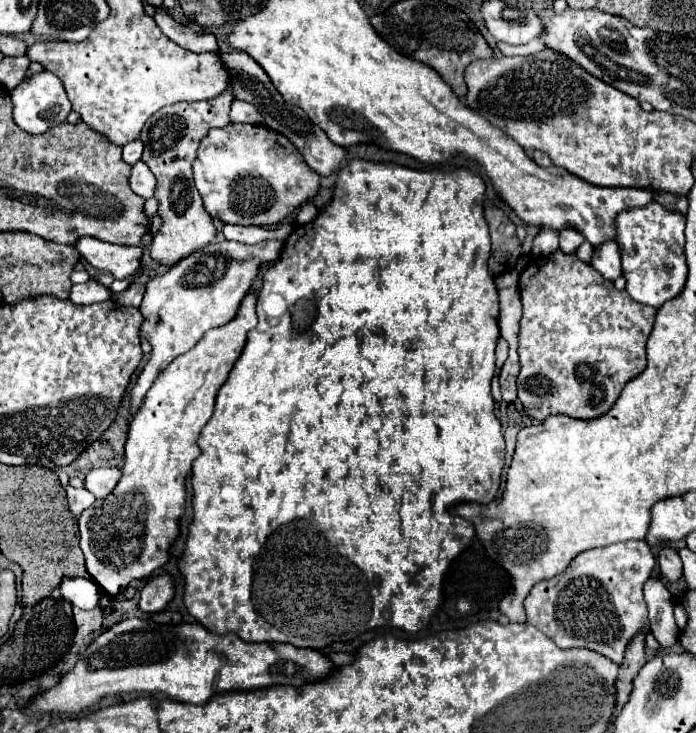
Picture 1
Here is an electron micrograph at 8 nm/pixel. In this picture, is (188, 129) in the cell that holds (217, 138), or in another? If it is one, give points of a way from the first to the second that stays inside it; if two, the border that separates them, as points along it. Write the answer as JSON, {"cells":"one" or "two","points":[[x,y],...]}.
{"cells":"two","points":[[197,189],[193,180],[193,162],[195,162],[200,143],[207,137],[208,131],[211,128],[222,128],[231,123]]}

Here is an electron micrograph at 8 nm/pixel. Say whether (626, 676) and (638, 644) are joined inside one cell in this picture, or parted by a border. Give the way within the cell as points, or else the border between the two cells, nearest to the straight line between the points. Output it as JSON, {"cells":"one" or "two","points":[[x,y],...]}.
{"cells":"one","points":[[629,673]]}

